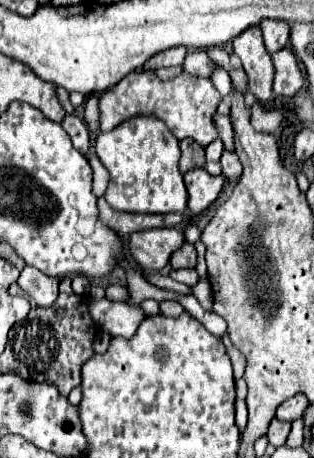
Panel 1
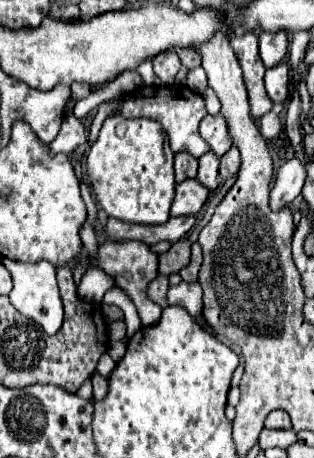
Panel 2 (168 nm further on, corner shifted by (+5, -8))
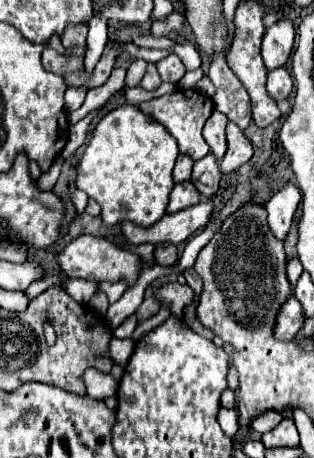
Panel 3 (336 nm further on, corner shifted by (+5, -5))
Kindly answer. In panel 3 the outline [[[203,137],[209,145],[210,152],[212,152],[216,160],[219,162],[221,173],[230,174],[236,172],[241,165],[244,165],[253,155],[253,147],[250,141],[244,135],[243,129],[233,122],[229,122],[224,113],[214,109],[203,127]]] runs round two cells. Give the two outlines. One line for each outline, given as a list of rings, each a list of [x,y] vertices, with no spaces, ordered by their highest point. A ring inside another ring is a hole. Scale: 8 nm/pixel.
[[[214,109],[203,127],[203,137],[216,160],[221,161],[227,150],[226,127],[229,119],[224,113]]]
[[[233,122],[226,127],[227,150],[224,158],[219,161],[221,173],[230,174],[236,172],[253,155],[253,147],[244,135],[243,129]]]

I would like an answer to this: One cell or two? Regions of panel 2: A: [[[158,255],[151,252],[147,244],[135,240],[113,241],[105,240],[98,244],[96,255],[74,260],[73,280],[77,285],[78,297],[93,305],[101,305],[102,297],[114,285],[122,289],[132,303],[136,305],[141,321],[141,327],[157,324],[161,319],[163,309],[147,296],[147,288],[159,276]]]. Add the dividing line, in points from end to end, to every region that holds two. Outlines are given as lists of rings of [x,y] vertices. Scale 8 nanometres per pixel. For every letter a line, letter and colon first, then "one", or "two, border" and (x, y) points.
A: two, border (115, 284), (109, 275), (100, 268), (92, 266), (79, 280), (77, 285)

